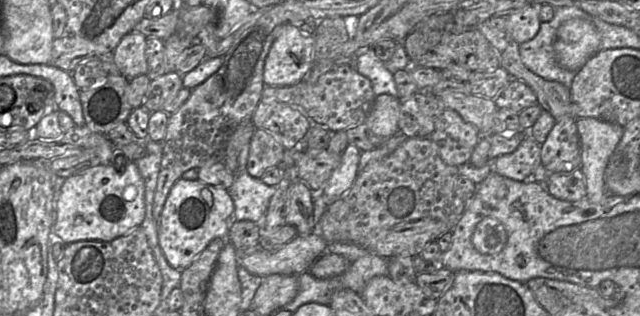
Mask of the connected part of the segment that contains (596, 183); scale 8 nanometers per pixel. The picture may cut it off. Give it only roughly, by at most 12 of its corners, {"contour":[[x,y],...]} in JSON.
{"contour":[[577,118],[585,197],[607,194],[604,172],[623,128]]}

